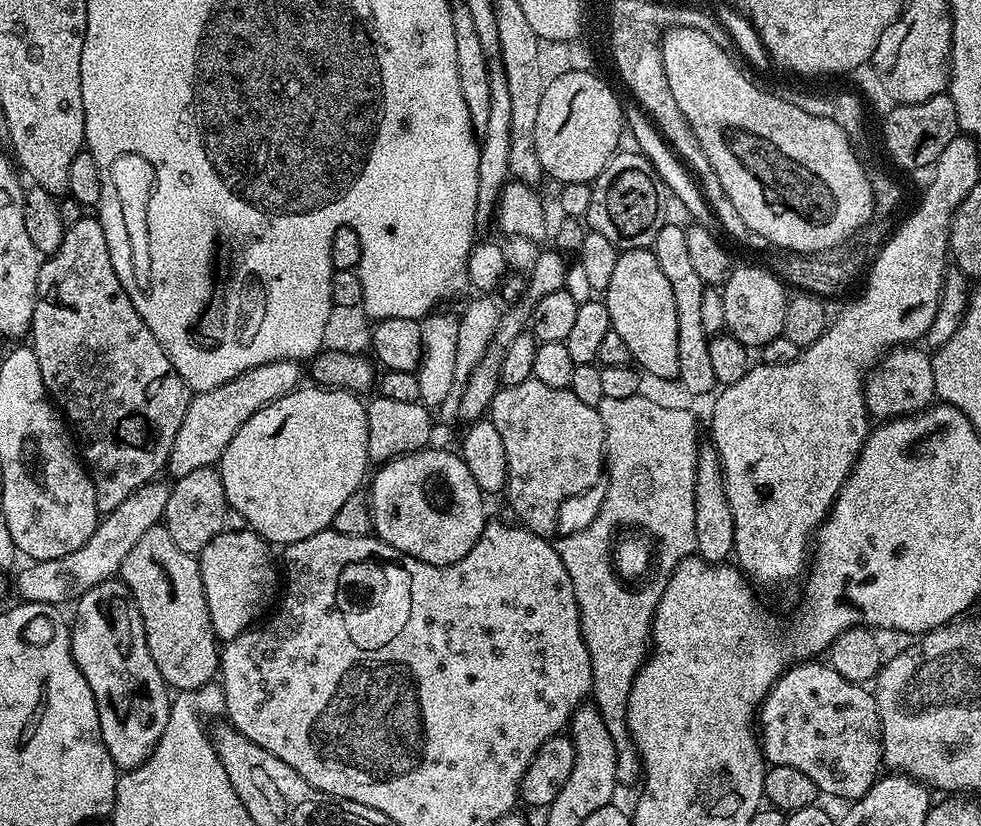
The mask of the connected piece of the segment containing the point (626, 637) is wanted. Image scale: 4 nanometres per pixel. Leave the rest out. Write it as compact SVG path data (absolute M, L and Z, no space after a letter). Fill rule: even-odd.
M647 394L638 396L631 396L630 398L604 398L600 403L600 417L604 423L604 450L606 453L606 484L608 480L608 489L604 492L604 501L600 504L600 513L585 526L581 532L572 532L569 536L564 536L561 540L555 541L556 553L558 558L562 558L562 566L566 566L566 574L570 574L570 582L574 586L574 598L578 602L578 610L580 611L580 625L582 626L582 638L586 642L586 650L590 654L590 666L592 667L592 695L591 699L594 701L594 706L602 714L602 722L606 722L606 730L610 730L610 738L614 738L616 743L616 782L617 785L632 788L641 783L642 780L642 765L640 762L640 753L636 751L636 744L630 739L628 734L628 699L630 698L630 690L634 678L640 672L641 666L650 655L650 641L652 639L652 619L656 613L658 602L664 593L664 584L660 583L655 587L649 587L645 591L640 592L640 595L633 595L628 592L620 592L616 586L612 586L612 576L609 575L608 563L602 562L606 558L605 548L611 545L612 540L609 538L608 533L612 530L613 526L620 522L635 522L647 524L656 532L656 536L660 540L660 561L662 562L662 570L666 574L670 574L676 569L687 556L693 555L696 552L696 534L694 522L694 486L696 485L696 463L700 457L700 449L702 441L696 437L696 416L688 408L671 408L668 404L659 404L656 400L651 400Z

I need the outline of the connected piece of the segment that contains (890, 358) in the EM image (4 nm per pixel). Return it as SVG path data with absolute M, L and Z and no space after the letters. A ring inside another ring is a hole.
M901 346L883 353L878 366L867 373L863 385L868 415L880 422L921 412L937 399L932 357L920 346Z

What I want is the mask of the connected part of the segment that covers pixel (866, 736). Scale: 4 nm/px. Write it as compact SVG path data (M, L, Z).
M816 662L793 663L760 705L760 750L769 765L802 770L823 795L855 802L868 793L882 772L876 697L865 685L842 678L831 664L812 663Z

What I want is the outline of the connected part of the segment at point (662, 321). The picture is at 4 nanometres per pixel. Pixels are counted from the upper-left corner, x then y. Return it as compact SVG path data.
M626 248L617 255L614 262L614 274L610 278L610 286L603 293L602 299L610 310L612 331L626 342L626 350L632 355L631 363L641 373L653 376L656 380L675 381L679 377L678 370L678 309L674 307L674 290L670 290L670 282L666 274L662 274L662 266L658 266L658 258L651 248Z

